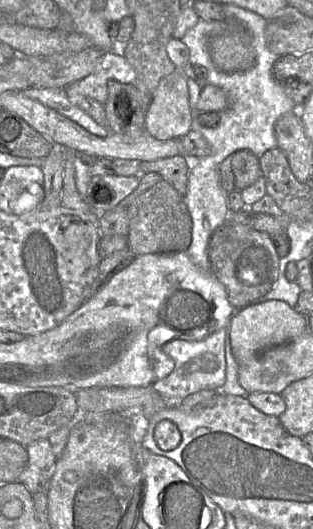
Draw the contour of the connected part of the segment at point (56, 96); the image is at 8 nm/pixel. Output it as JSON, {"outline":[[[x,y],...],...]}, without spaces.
{"outline":[[[28,88],[21,93],[53,109],[96,137],[104,138],[110,134],[107,127],[101,126],[84,110],[72,104],[64,89]]]}

